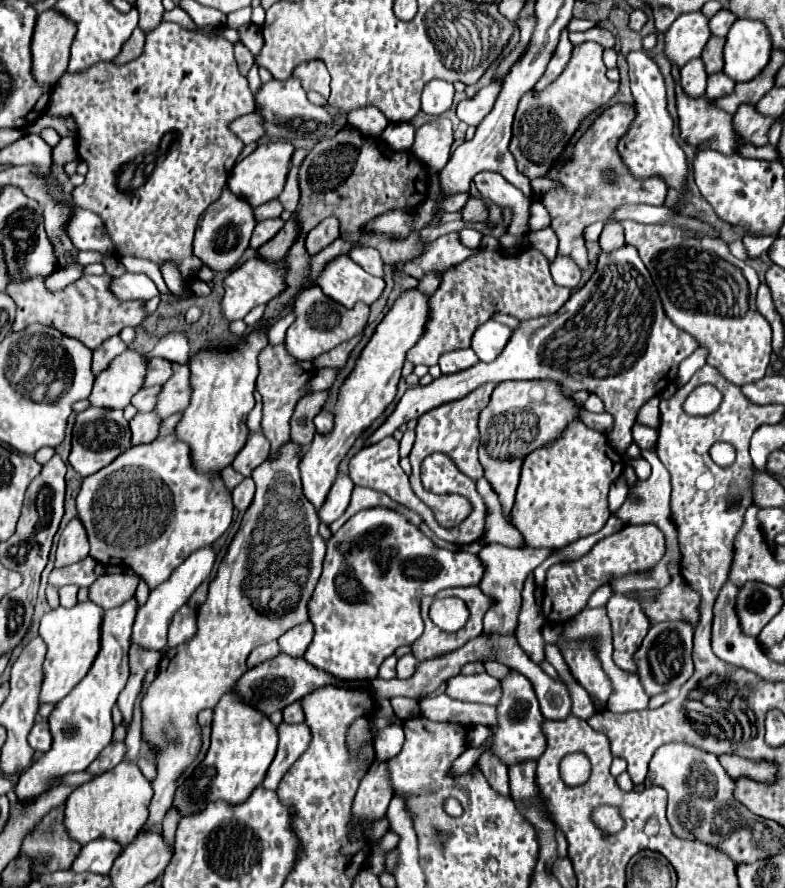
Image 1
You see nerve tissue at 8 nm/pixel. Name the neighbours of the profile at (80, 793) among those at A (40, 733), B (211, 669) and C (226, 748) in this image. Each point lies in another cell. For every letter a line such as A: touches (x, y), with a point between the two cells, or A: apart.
A: apart
B: touches (147, 806)
C: apart

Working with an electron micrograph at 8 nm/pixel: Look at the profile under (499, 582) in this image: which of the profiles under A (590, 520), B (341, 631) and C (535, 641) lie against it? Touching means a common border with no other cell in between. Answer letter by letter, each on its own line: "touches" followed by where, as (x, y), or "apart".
A: touches (541, 547)
B: touches (482, 566)
C: touches (521, 603)

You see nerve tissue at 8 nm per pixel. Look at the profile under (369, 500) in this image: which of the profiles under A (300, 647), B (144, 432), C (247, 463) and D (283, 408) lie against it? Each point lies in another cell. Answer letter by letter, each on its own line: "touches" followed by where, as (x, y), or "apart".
A: apart
B: apart
C: apart
D: apart

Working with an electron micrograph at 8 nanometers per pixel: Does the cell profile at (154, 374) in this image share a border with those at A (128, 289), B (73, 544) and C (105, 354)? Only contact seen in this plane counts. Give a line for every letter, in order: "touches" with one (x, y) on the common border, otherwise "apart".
A: apart
B: apart
C: apart

